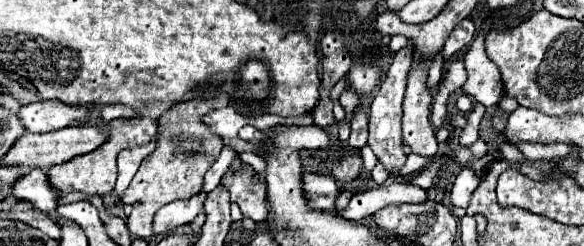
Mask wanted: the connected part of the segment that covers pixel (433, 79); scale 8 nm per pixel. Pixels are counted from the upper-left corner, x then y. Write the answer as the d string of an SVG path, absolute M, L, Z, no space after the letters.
M437 55L437 57L435 57L435 63L431 63L429 75L427 75L427 89L429 89L431 93L435 93L435 91L439 89L441 71L443 71L443 61L441 61L441 55Z

